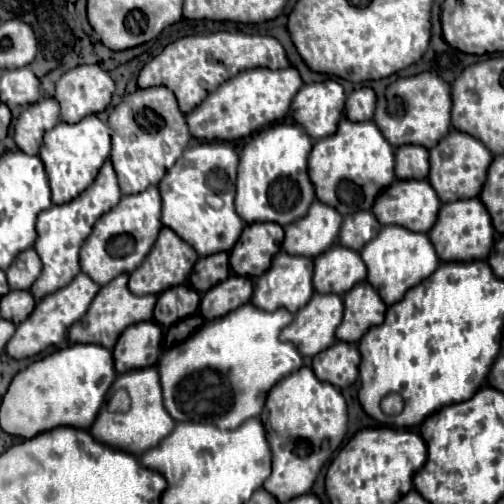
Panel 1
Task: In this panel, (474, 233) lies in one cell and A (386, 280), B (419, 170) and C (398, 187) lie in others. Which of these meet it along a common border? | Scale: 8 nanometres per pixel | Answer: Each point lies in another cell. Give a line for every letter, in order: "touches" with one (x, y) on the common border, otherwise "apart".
A: touches (434, 247)
B: apart
C: touches (436, 218)

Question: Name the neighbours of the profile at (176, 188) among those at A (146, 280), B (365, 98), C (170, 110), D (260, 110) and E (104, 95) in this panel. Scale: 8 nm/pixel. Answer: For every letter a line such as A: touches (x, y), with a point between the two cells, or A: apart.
A: touches (182, 239)
B: apart
C: touches (172, 166)
D: touches (214, 140)
E: apart

